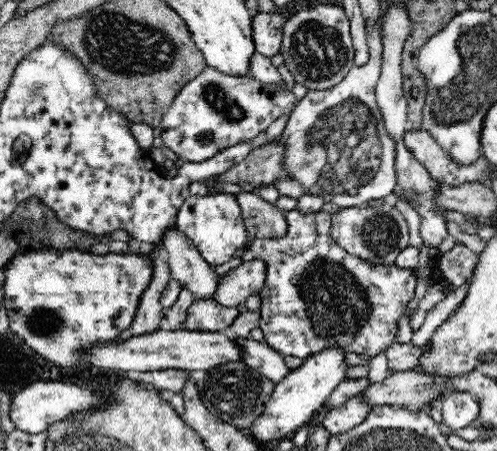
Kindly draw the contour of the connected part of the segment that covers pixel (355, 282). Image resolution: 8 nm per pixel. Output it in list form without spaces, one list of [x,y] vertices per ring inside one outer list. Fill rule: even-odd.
[[[294,209],[284,214],[288,221],[288,232],[282,238],[256,238],[250,242],[249,250],[241,257],[244,261],[266,262],[266,282],[259,292],[261,298],[259,327],[264,339],[283,356],[310,358],[326,348],[337,346],[346,352],[362,354],[366,362],[396,343],[398,320],[405,316],[408,302],[416,292],[414,271],[396,265],[374,265],[349,254],[332,238],[332,217],[319,210],[304,214]]]

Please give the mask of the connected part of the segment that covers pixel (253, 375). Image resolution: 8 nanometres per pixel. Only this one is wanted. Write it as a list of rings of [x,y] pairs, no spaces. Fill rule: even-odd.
[[[242,361],[226,362],[208,370],[191,371],[190,376],[196,381],[196,387],[206,409],[224,423],[245,431],[255,418],[262,414],[276,386],[275,382],[262,376]]]

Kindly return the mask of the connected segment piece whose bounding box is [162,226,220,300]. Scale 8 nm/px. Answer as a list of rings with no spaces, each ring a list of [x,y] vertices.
[[[174,226],[166,230],[162,244],[170,255],[167,262],[171,278],[192,292],[194,298],[212,299],[212,294],[218,288],[220,276],[216,274],[215,267],[200,255],[194,243]]]

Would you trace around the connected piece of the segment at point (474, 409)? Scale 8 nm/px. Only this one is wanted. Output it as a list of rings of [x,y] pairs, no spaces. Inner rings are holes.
[[[451,391],[440,400],[443,422],[453,432],[470,426],[479,417],[480,404],[469,392]]]

